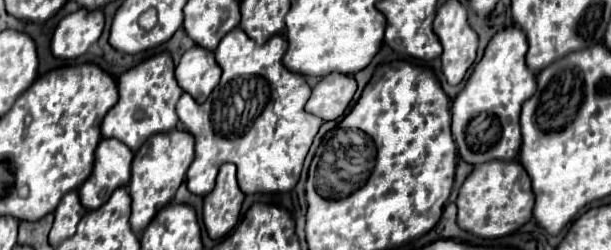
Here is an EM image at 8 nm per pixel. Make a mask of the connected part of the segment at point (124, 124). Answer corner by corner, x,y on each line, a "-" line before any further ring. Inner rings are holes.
159,53
133,69
125,71
119,81
119,101
105,115
101,123
101,135
123,141
133,153
155,133
167,133
175,129
179,117
175,113
175,103
183,95
175,75
173,75
173,59
169,53

